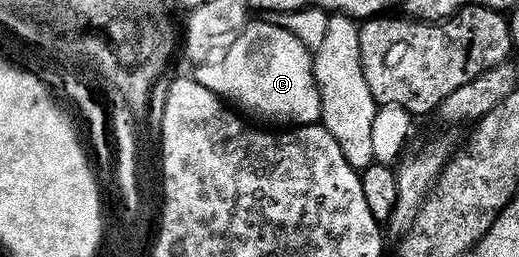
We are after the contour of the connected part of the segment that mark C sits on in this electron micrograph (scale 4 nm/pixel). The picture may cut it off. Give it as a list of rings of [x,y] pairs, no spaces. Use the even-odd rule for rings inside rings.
[[[254,19],[219,58],[200,65],[196,80],[230,105],[282,120],[282,125],[318,123],[321,103],[310,49],[283,26],[265,20]]]

